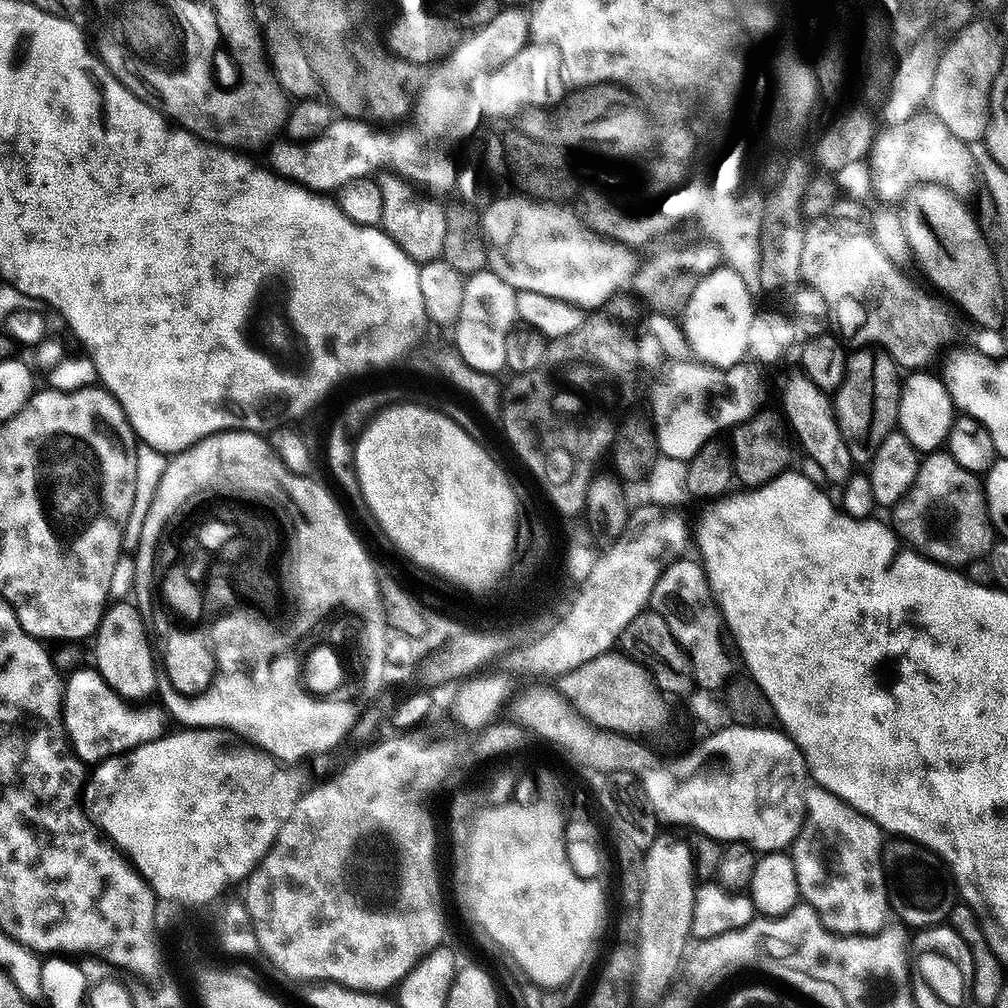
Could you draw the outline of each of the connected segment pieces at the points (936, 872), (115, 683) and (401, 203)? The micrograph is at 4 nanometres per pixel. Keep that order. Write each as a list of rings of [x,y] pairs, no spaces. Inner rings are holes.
[[[903,838],[893,839],[885,847],[883,857],[888,902],[895,919],[897,916],[901,925],[912,930],[943,925],[951,917],[952,907],[958,903],[956,881],[952,879],[948,865],[929,848],[921,848],[919,844]]]
[[[114,602],[105,609],[100,625],[96,628],[96,661],[94,667],[104,681],[129,702],[144,702],[148,695],[157,691],[158,660],[152,657],[152,644],[148,641],[149,629],[146,616],[132,602]]]
[[[381,171],[379,175],[375,177],[374,181],[380,190],[380,198],[382,200],[382,216],[379,223],[382,231],[384,231],[411,260],[416,261],[419,265],[441,259],[446,233],[445,205],[440,205],[439,202],[436,201],[439,199],[417,190],[409,181],[405,180],[404,177],[397,176],[391,171]]]

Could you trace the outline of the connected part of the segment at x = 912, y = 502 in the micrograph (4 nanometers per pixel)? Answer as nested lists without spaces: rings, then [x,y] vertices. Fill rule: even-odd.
[[[937,450],[927,453],[921,459],[920,469],[914,478],[912,488],[891,509],[891,527],[897,536],[906,534],[910,538],[907,547],[915,550],[922,546],[921,556],[927,556],[938,564],[949,566],[967,566],[974,560],[982,560],[988,556],[994,543],[994,529],[992,519],[988,513],[988,503],[984,497],[984,486],[981,477],[977,473],[966,470],[954,462],[947,451]],[[944,486],[948,486],[944,490]],[[962,486],[974,486],[976,490],[976,520],[968,516],[968,510],[960,510]],[[922,494],[928,494],[928,498],[920,498]],[[964,542],[968,552],[962,552]]]

